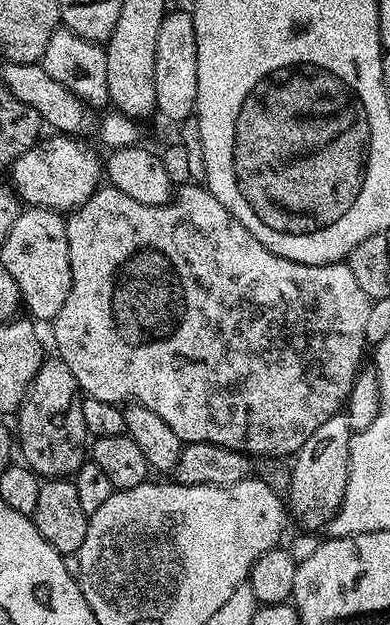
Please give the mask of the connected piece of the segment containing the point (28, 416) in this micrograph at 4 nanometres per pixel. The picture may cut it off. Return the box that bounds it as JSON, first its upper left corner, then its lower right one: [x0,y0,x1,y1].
[17,359,89,478]

